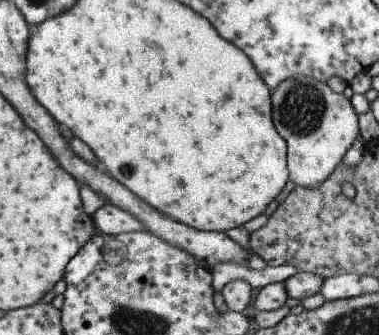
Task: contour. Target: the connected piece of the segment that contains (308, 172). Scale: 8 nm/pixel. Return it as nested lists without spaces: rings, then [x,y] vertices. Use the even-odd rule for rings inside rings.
[[[290,76],[272,91],[272,123],[284,138],[287,179],[296,186],[312,188],[326,179],[341,163],[342,156],[359,136],[357,113],[350,100],[336,93],[326,82],[310,76]]]

